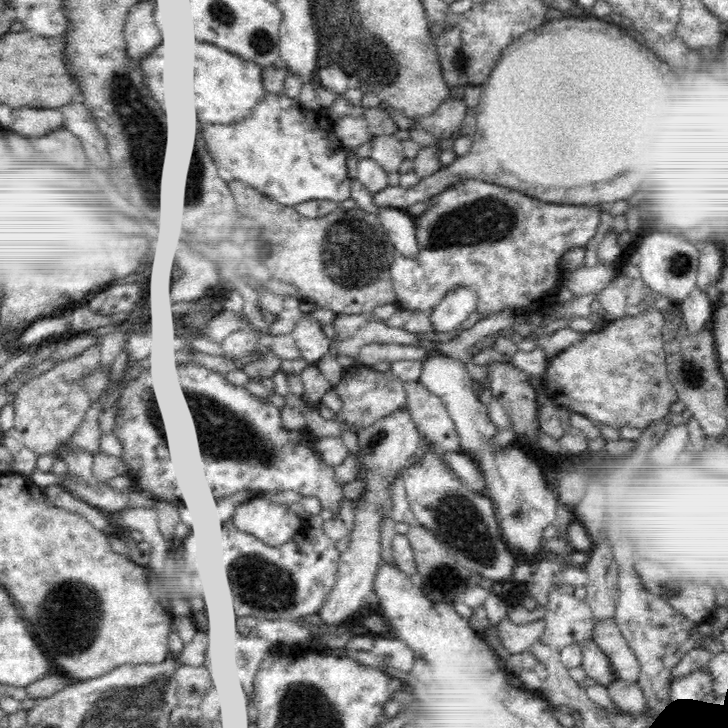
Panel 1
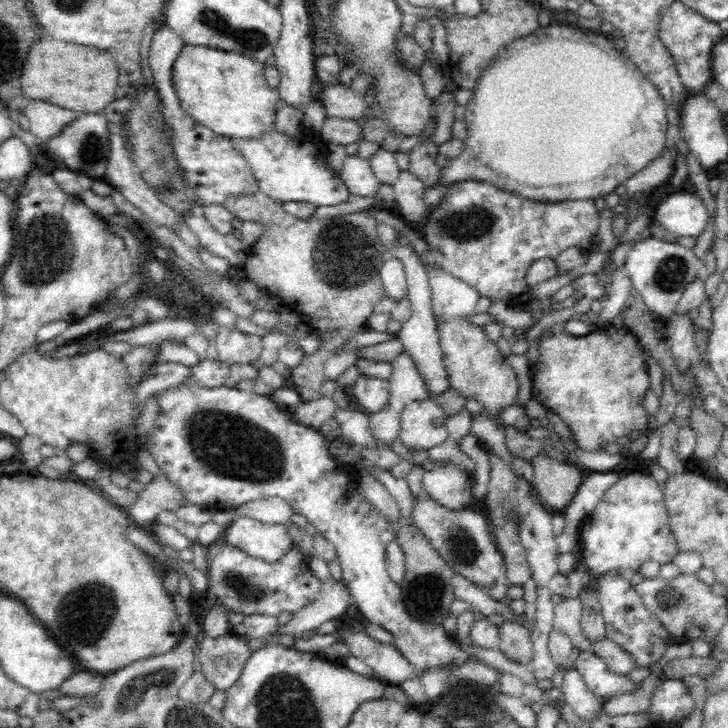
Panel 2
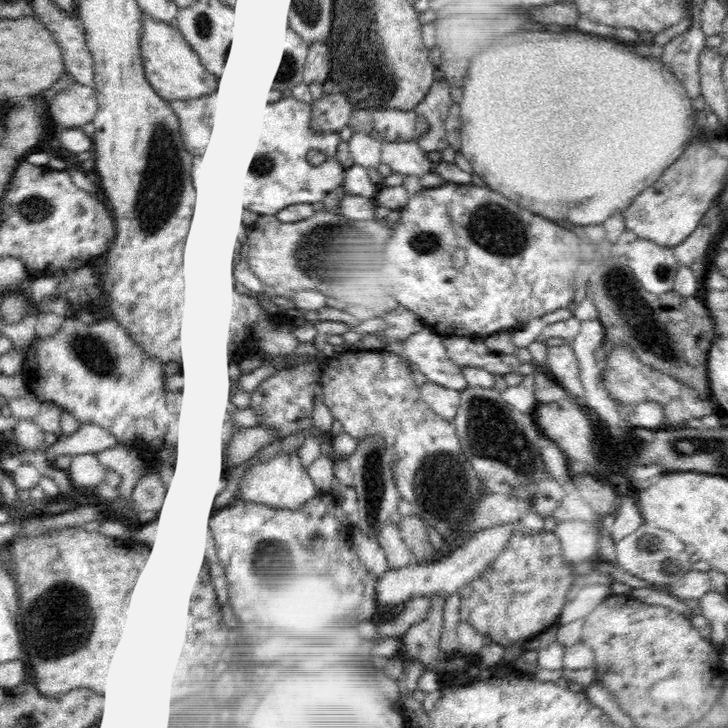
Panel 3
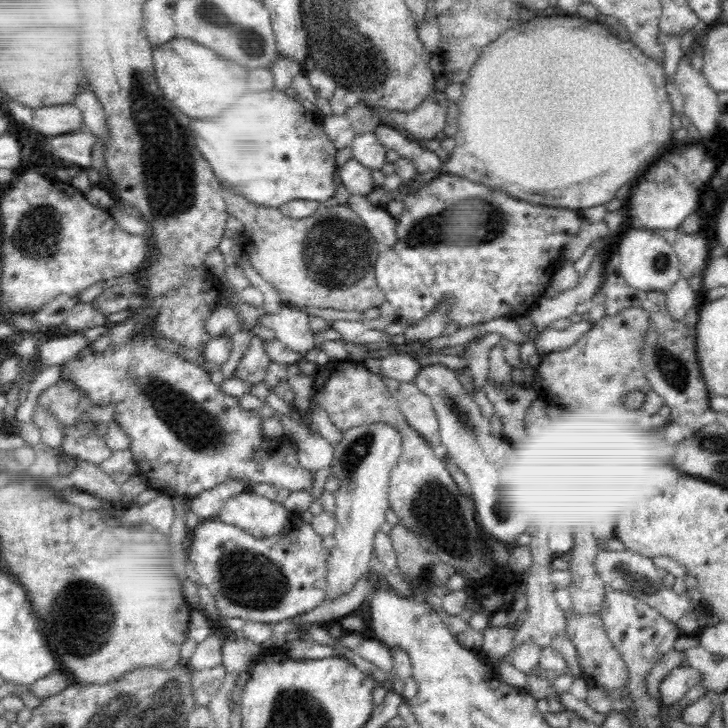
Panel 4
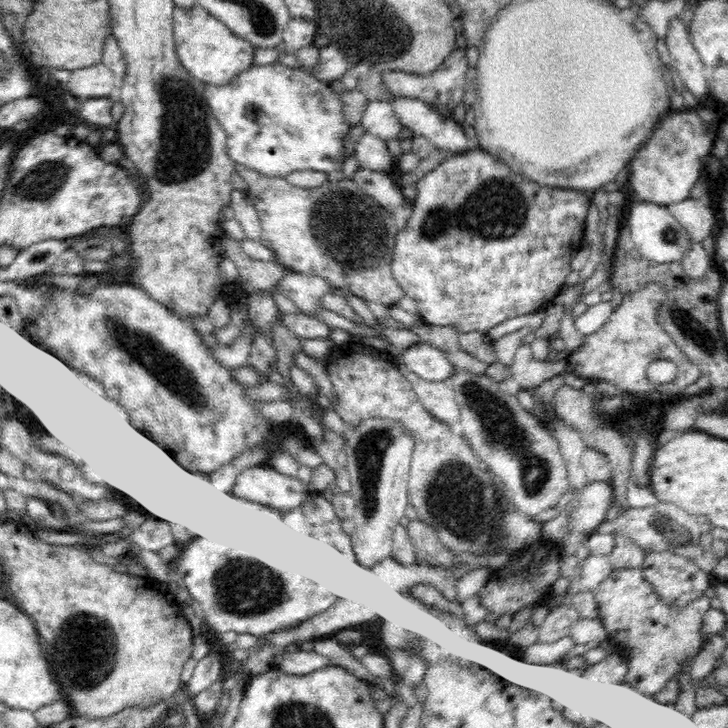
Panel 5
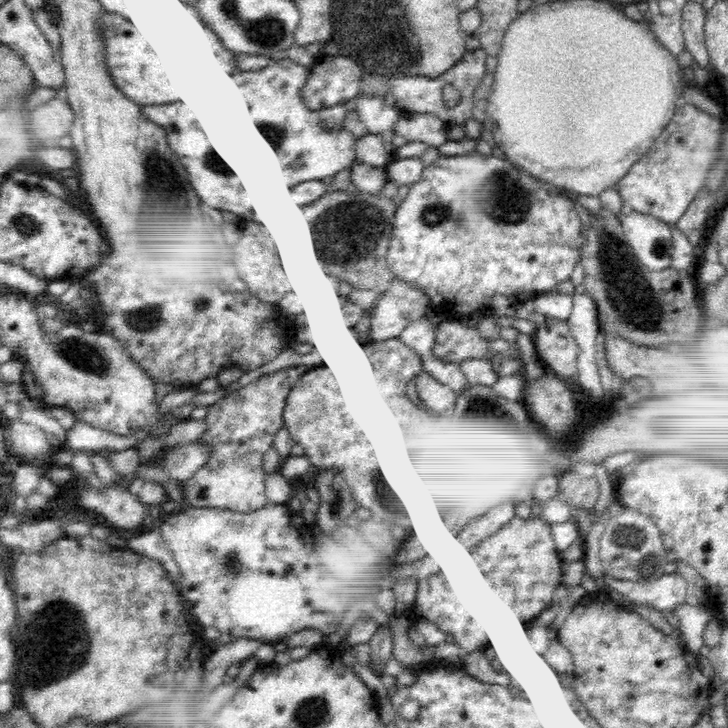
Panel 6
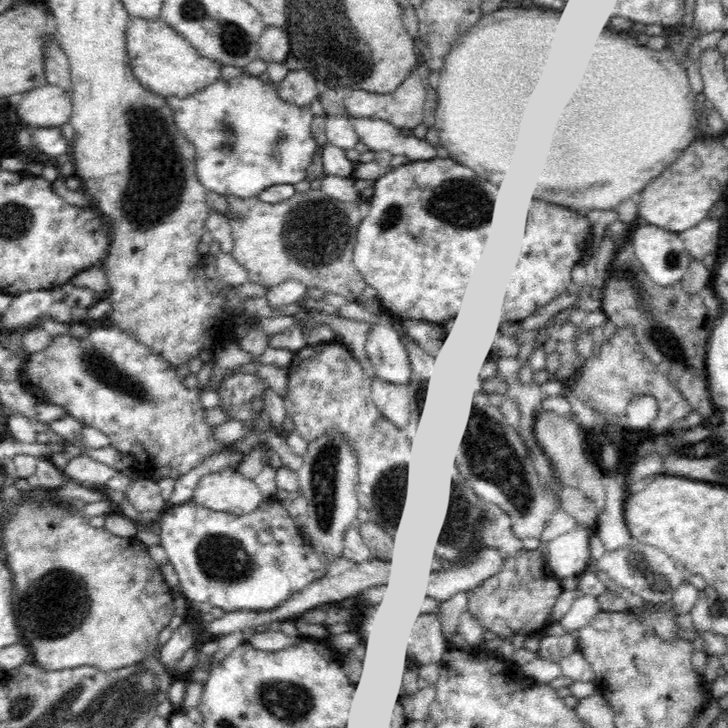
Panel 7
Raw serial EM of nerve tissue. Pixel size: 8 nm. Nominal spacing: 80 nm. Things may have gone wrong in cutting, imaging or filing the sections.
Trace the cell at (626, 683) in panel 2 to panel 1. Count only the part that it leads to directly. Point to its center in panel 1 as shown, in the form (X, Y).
(596, 664)

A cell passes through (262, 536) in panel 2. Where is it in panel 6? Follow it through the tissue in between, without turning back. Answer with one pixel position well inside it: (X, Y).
(242, 428)

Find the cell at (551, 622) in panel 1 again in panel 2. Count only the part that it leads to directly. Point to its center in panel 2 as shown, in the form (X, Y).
(568, 615)

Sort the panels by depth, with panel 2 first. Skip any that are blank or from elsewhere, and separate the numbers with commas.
2, 1, 4, 5, 7, 3, 6

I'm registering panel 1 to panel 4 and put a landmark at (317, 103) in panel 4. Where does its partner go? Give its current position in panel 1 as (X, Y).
(327, 102)

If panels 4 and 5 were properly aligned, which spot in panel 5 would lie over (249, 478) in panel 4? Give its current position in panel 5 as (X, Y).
(267, 461)

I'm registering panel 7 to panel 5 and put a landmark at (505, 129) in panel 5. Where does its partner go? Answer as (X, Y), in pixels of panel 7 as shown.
(469, 143)

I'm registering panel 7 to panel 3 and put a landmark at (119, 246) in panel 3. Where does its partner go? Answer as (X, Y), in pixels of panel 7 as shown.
(106, 255)

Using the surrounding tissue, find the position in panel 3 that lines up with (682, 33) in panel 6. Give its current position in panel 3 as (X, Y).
(696, 72)

